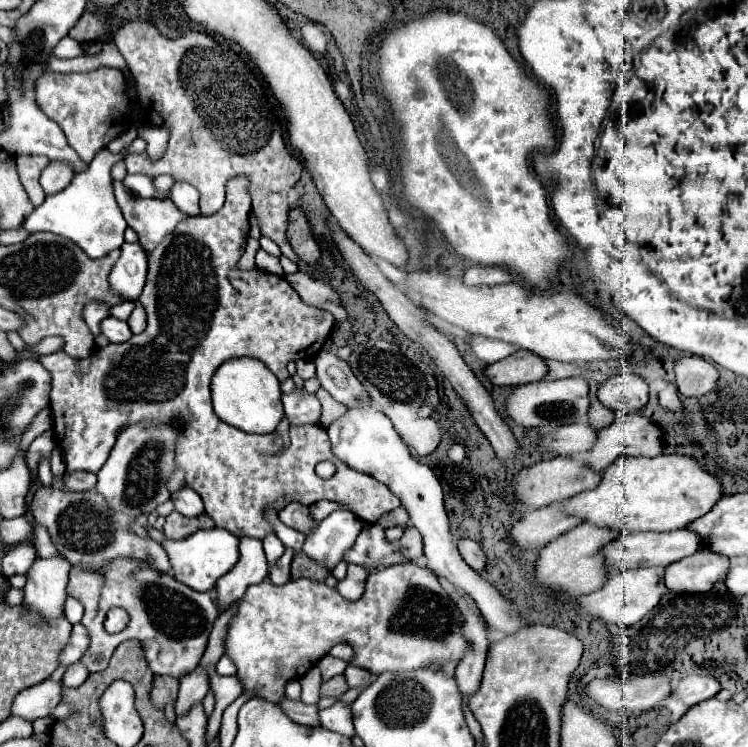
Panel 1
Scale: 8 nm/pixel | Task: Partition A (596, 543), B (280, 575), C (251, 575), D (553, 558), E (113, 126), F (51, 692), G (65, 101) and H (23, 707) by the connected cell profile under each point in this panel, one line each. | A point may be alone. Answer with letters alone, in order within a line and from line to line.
A D
B
C
E G
F H

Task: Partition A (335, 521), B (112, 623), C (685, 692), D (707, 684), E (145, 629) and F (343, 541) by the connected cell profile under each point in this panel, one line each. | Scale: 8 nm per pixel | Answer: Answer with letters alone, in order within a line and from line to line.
A F
B
C D
E

